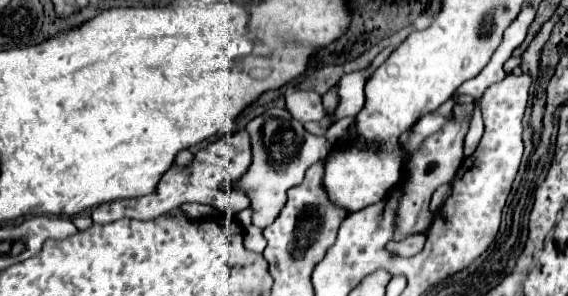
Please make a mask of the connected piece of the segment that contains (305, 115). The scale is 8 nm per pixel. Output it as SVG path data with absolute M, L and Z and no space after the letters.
M287 91L285 95L287 111L293 115L293 119L307 123L307 121L319 121L325 115L325 107L321 103L321 95L315 91Z

